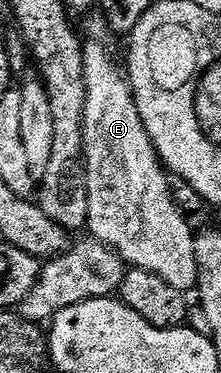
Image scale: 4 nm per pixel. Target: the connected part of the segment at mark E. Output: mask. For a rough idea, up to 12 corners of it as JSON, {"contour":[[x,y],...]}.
{"contour":[[83,49],[90,235],[191,294],[196,233],[128,77]]}

